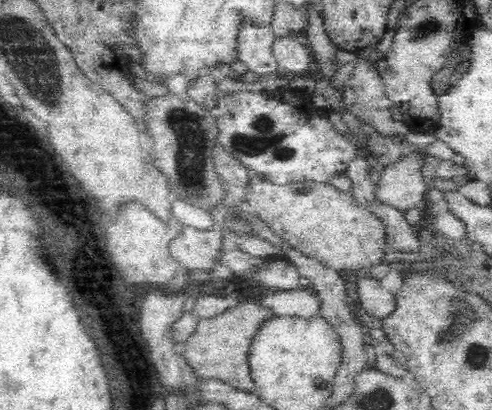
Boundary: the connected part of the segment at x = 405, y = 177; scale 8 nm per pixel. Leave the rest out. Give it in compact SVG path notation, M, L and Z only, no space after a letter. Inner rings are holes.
M410 154L398 164L381 168L380 180L374 186L375 200L401 214L420 207L430 187L422 174L423 162L427 158L425 154Z

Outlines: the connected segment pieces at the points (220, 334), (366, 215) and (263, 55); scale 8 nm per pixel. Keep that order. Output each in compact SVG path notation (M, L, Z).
M246 300L214 318L200 319L192 336L184 341L184 349L181 353L186 366L192 369L198 382L216 379L230 385L234 390L256 392L254 381L250 376L247 351L260 322L264 322L264 318L268 318L270 314L270 310L258 306L256 301Z
M252 174L248 184L244 188L245 199L252 207L254 207L258 218L277 237L280 237L280 240L282 240L283 243L288 245L289 250L298 251L308 258L313 258L314 260L323 263L326 268L334 270L338 273L341 272L341 270L357 271L360 270L360 268L370 268L372 265L378 265L381 260L385 258L384 254L386 254L386 252L384 252L384 248L386 248L387 245L386 223L380 221L380 218L377 218L375 215L366 210L366 208L360 206L360 204L355 200L355 196L352 194L352 192L340 192L340 190L334 188L334 186L331 186L330 184L309 181L300 184L290 184L288 186L277 186L276 184L265 180L258 174Z
M245 24L238 37L240 62L248 71L262 77L278 72L280 65L273 51L276 39L273 29Z

